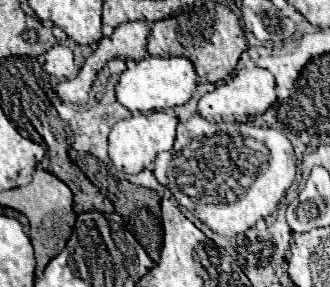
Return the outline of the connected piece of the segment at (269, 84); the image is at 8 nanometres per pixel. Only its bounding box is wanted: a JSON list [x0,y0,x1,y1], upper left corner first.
[198,67,276,121]

